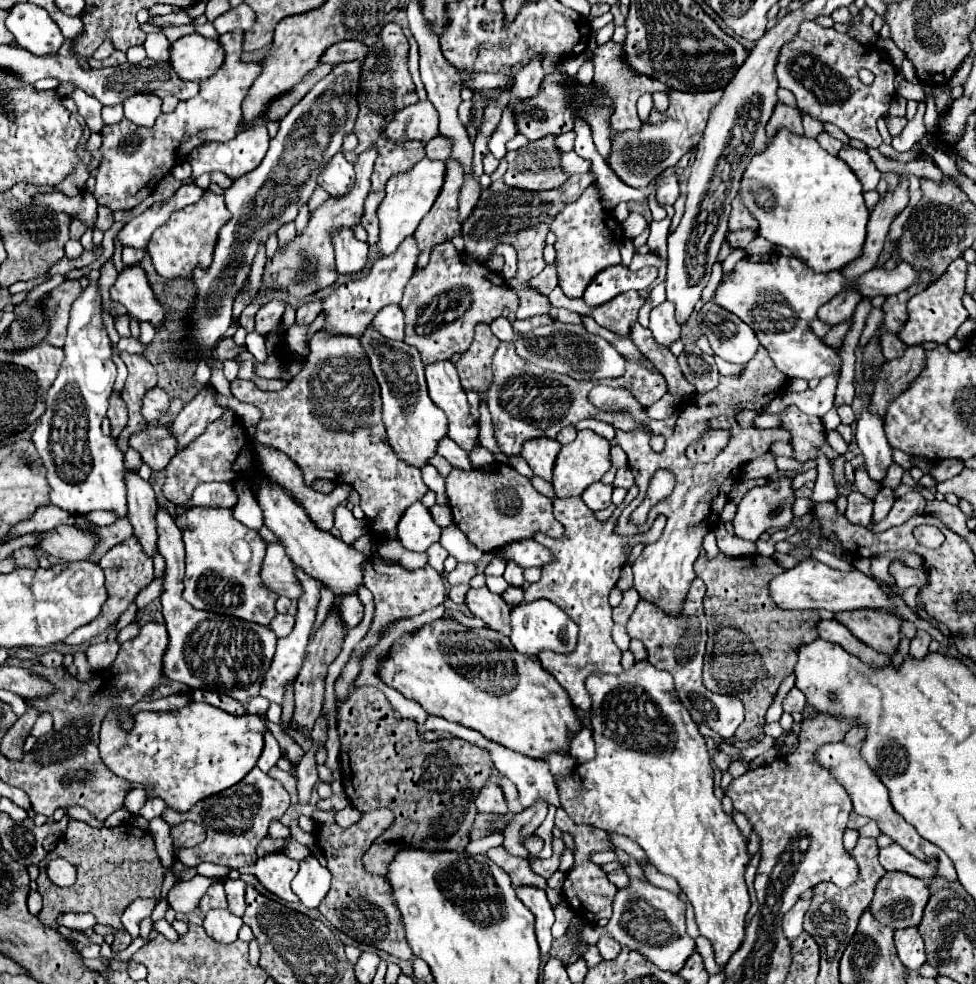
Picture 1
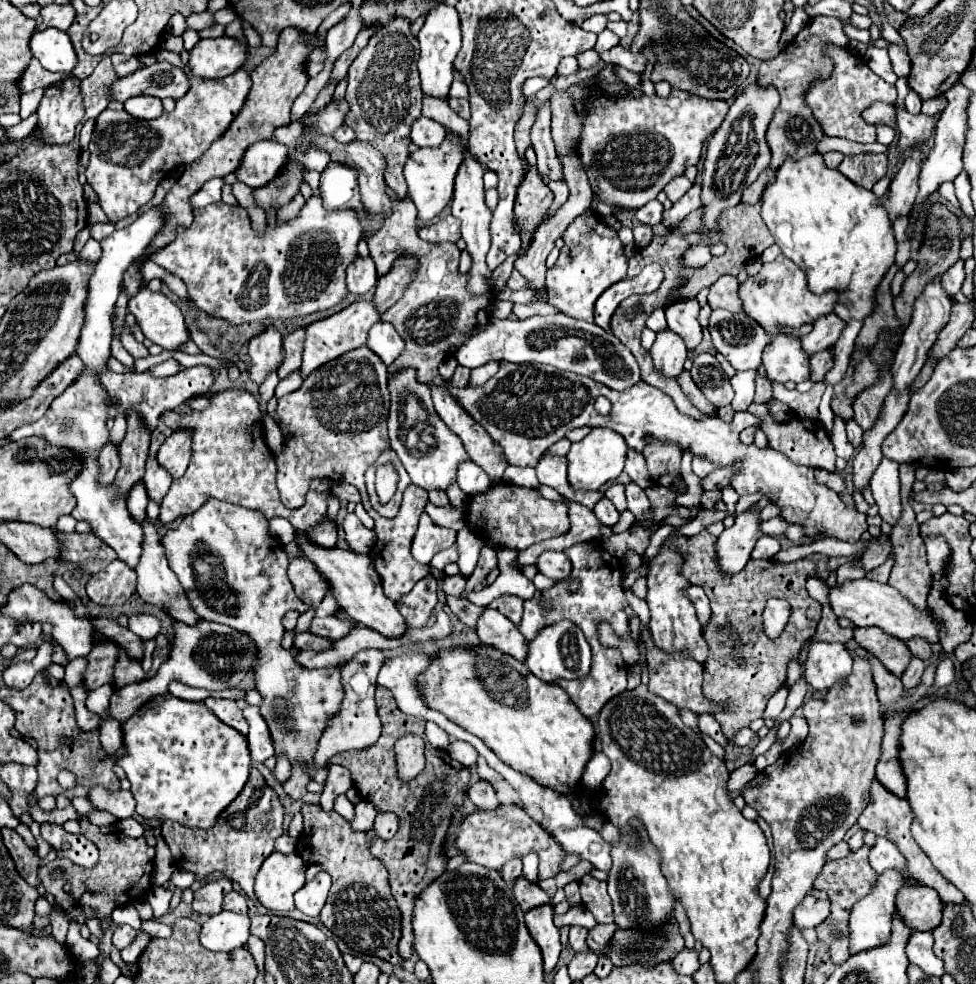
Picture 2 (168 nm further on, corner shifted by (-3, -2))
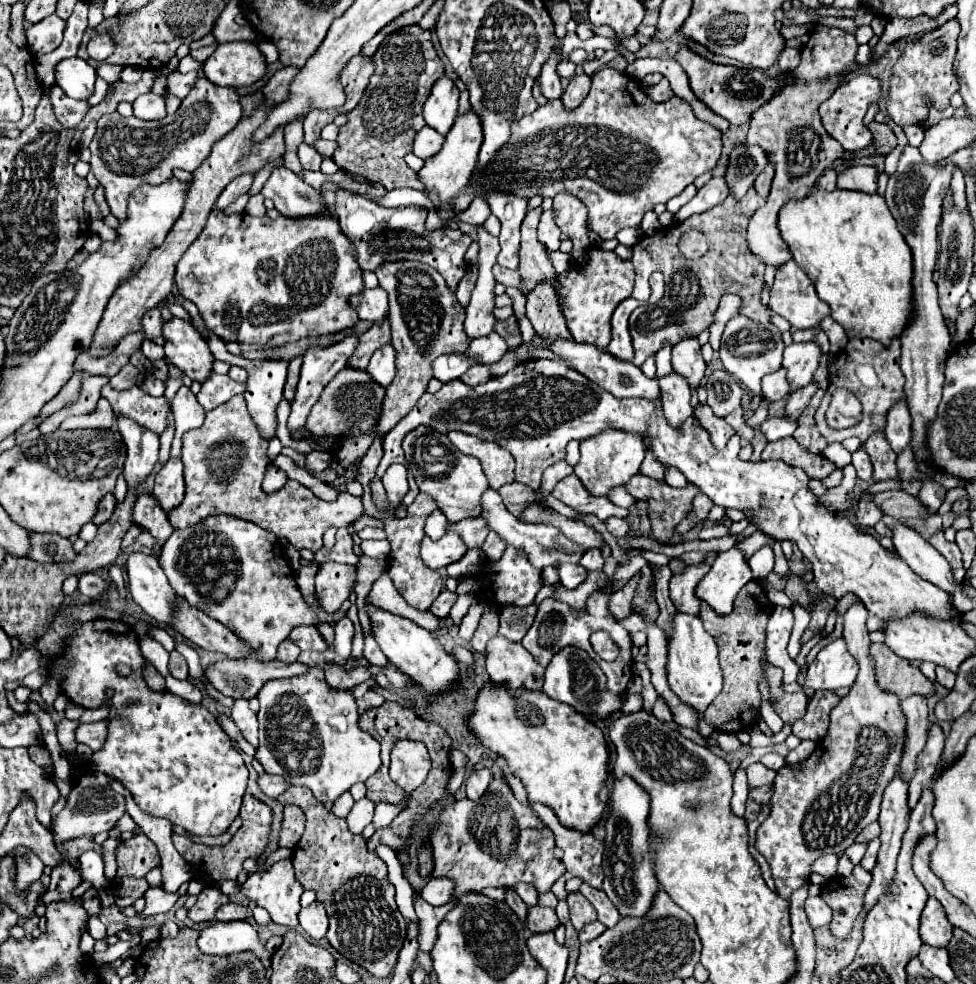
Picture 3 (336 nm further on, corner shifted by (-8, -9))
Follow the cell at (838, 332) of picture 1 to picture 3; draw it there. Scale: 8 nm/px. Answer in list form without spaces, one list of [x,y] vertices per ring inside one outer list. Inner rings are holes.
[[[809,384],[809,386],[793,392],[793,394],[787,398],[787,404],[785,404],[785,412],[783,412],[783,414],[787,414],[787,418],[795,418],[795,420],[797,420],[797,418],[801,416],[803,408],[809,404],[811,396],[815,394],[815,390],[817,390],[817,386],[815,386],[815,384]]]

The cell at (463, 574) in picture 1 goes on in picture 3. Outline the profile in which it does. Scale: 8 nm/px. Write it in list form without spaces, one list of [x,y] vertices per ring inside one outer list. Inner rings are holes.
[[[443,590],[443,592],[435,598],[435,602],[431,604],[429,610],[431,610],[439,620],[445,620],[445,618],[449,616],[449,610],[451,610],[451,606],[455,604],[455,600],[457,600],[457,594],[455,594],[455,592]]]

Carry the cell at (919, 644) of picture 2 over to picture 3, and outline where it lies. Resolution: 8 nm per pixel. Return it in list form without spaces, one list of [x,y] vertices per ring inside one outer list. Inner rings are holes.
[[[937,666],[937,678],[935,678],[935,682],[937,682],[937,684],[941,684],[943,688],[951,690],[951,688],[953,688],[953,684],[955,684],[955,674],[953,674],[953,672],[949,672],[947,668]]]

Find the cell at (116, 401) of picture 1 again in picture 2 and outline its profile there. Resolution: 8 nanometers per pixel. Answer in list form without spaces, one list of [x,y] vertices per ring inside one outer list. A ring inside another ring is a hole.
[[[106,443],[98,461],[100,461],[100,469],[102,469],[100,481],[102,483],[112,483],[118,467],[120,467],[120,447],[118,447],[118,443]]]

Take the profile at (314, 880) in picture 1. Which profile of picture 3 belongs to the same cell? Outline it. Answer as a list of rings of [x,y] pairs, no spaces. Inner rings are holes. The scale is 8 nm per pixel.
[[[313,902],[307,908],[301,908],[299,912],[299,924],[309,934],[311,940],[319,942],[327,934],[327,912],[321,902]]]

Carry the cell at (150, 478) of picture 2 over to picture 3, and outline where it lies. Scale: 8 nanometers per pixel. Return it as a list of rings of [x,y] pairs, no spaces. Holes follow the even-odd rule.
[[[139,496],[135,506],[133,506],[131,522],[141,526],[143,530],[147,530],[155,538],[153,554],[155,554],[155,558],[159,558],[159,550],[163,548],[163,544],[171,536],[173,528],[169,524],[165,512],[159,508],[157,500],[153,496]]]

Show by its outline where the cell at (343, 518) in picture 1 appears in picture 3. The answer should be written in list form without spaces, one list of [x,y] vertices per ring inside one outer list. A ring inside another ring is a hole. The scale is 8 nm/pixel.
[[[365,540],[361,544],[361,550],[363,550],[365,556],[387,560],[389,558],[389,552],[391,552],[391,546],[389,546],[387,540]]]

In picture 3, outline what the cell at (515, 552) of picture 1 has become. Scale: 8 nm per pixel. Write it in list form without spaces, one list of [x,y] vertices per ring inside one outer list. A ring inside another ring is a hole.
[[[559,564],[559,576],[561,576],[561,584],[569,590],[577,588],[581,582],[585,582],[587,578],[587,570],[581,564]]]

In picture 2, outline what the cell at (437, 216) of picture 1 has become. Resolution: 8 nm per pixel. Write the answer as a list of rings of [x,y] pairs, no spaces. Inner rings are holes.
[[[402,255],[402,259],[398,259],[394,267],[378,279],[374,291],[374,303],[378,305],[380,313],[390,309],[404,295],[406,287],[416,277],[416,273],[418,273],[418,259],[414,259],[412,255]]]

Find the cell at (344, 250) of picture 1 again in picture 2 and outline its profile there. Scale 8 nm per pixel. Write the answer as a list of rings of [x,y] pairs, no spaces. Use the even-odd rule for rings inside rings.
[[[354,257],[354,263],[346,269],[346,285],[354,295],[366,295],[378,281],[378,273],[374,261],[370,257]]]

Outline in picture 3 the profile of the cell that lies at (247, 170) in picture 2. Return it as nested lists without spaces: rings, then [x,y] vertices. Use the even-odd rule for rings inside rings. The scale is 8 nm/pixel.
[[[281,166],[275,168],[271,178],[265,182],[261,194],[273,200],[275,208],[285,218],[309,218],[315,214],[329,214],[335,216],[325,200],[323,192],[305,184],[295,172]]]

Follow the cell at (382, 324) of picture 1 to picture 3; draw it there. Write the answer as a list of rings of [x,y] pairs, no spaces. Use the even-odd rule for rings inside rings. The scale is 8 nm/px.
[[[389,344],[381,346],[371,356],[367,372],[371,374],[371,378],[375,378],[375,382],[379,382],[379,386],[387,388],[395,378],[395,350],[393,350],[393,346],[389,346]]]

